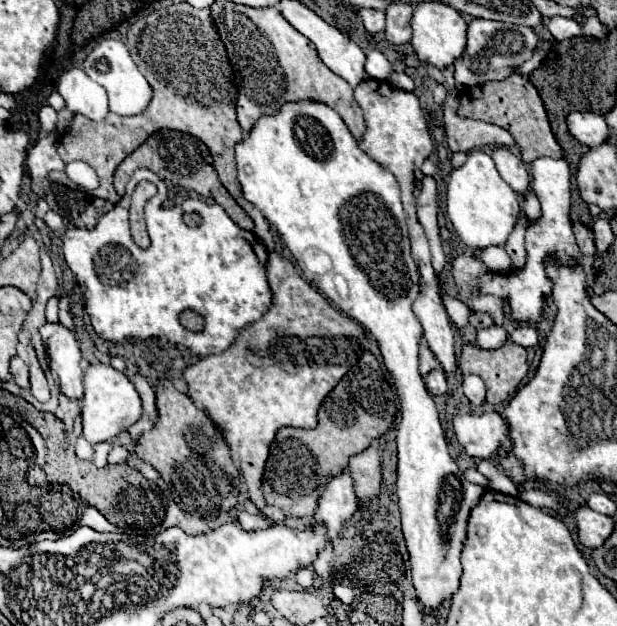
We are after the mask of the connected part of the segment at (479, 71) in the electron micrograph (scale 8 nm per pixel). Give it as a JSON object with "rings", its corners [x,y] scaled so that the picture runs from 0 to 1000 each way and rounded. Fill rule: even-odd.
{"rings":[[[767,29],[757,45],[757,73],[744,96],[737,96],[737,128],[747,137],[773,137],[793,128],[818,128],[831,109],[857,96],[870,77],[874,58],[857,42],[818,38],[802,32]]]}

